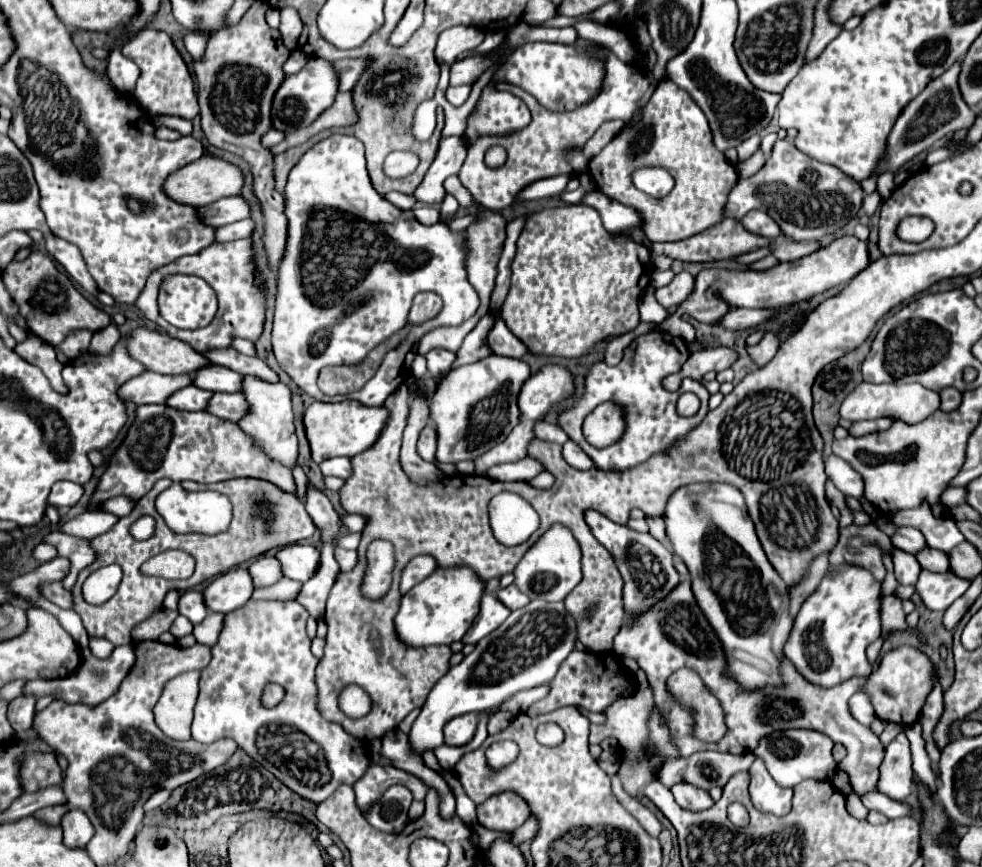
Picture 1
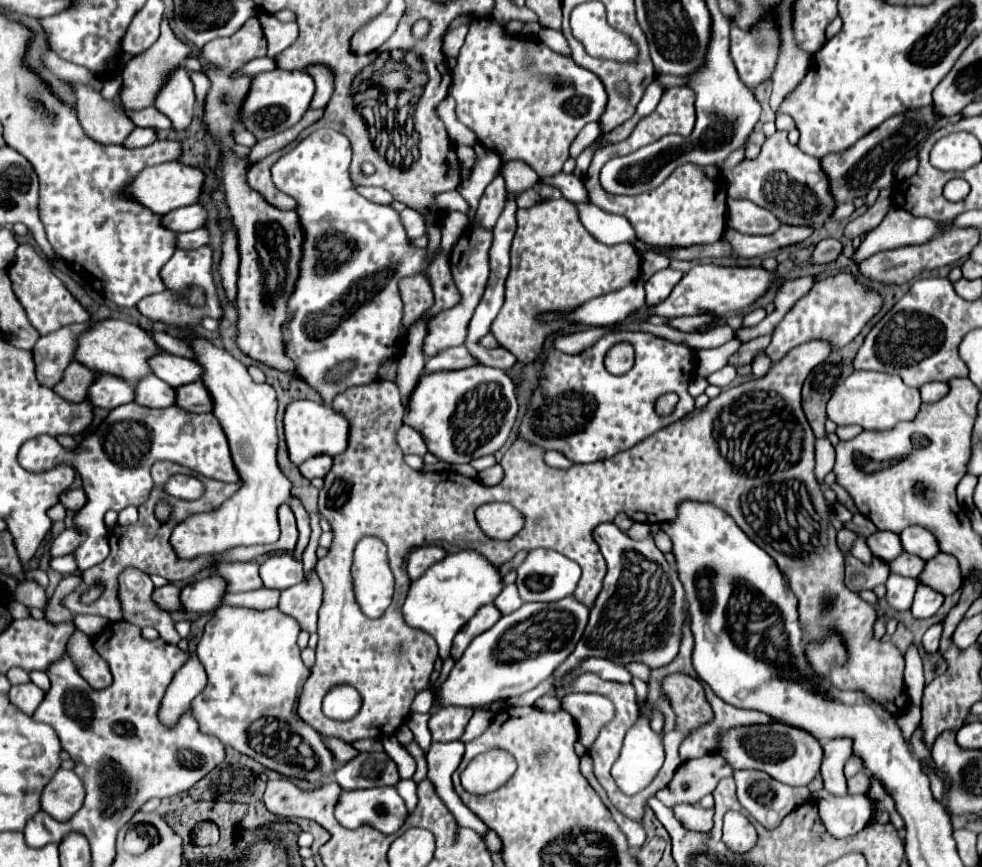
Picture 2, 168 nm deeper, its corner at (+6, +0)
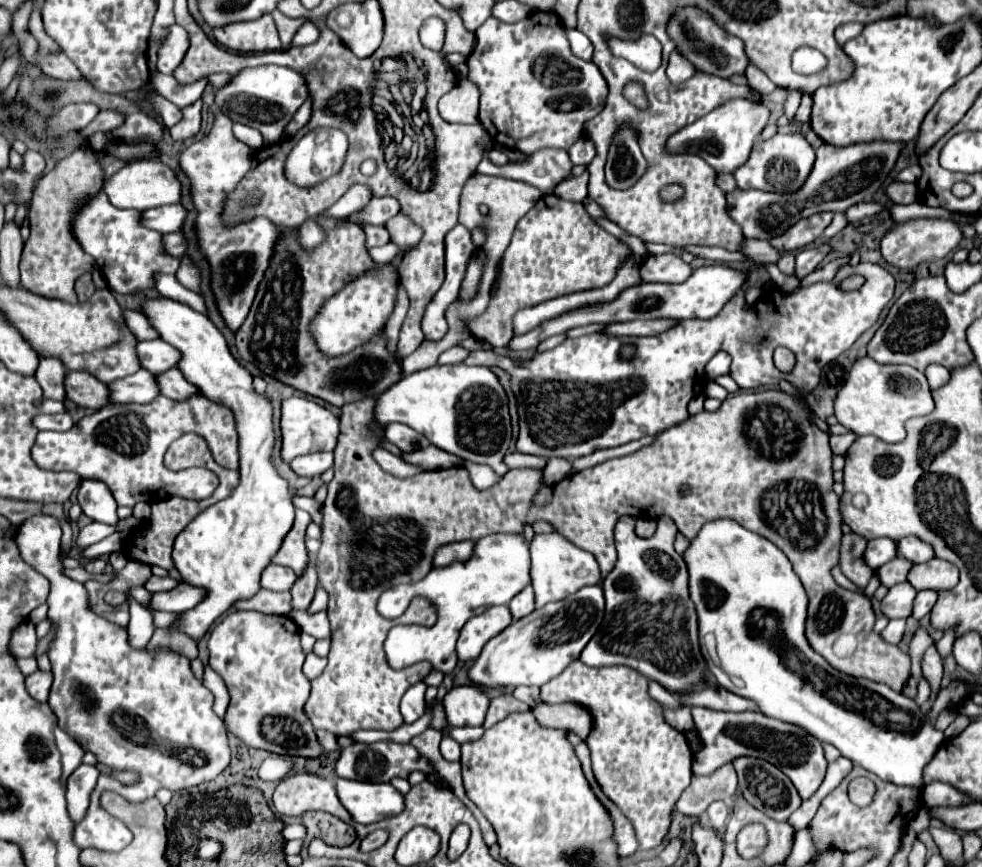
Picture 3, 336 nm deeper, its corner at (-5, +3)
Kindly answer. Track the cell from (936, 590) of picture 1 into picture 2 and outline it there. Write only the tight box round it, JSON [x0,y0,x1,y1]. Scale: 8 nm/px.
[912,584,944,618]

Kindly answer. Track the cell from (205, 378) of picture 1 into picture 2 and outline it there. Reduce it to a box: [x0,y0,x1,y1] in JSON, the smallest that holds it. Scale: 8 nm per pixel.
[148,350,202,388]

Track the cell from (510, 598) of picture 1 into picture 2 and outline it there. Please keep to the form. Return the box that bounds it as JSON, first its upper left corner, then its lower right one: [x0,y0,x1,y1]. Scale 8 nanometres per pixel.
[496,584,522,614]

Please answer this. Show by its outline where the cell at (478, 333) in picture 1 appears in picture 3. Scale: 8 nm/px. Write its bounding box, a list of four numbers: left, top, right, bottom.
[507,265,747,351]

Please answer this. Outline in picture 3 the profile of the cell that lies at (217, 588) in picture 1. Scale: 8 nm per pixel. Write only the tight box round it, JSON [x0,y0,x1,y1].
[151,583,207,613]

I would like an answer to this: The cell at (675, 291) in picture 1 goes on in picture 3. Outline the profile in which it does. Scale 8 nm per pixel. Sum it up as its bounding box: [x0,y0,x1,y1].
[641,255,693,283]

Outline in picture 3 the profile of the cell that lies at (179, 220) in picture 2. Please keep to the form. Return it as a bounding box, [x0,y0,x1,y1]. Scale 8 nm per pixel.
[143,203,187,235]

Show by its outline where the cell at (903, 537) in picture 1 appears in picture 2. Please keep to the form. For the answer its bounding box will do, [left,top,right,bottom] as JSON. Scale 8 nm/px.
[866,532,902,562]

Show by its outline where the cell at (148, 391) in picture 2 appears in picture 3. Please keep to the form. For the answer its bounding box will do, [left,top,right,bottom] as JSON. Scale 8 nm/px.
[109,369,161,403]

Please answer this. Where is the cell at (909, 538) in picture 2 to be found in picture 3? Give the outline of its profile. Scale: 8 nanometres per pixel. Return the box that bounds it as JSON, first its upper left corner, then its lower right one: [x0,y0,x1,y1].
[897,537,935,563]

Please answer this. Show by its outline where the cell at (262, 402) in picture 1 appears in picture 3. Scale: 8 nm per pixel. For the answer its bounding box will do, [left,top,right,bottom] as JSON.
[143,297,293,641]

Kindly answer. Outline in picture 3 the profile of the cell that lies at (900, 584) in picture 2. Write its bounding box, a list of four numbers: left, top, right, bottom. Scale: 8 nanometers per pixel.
[881,581,917,619]

